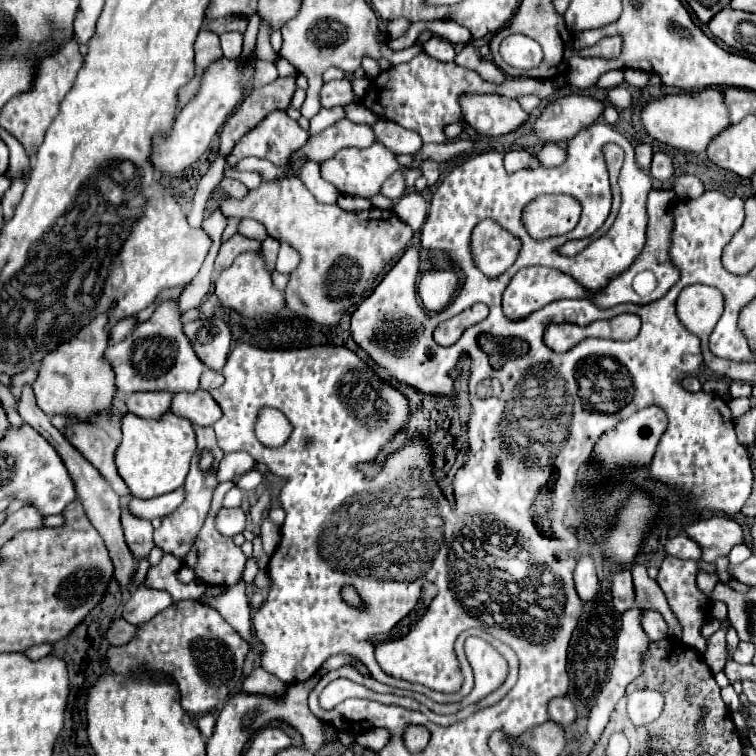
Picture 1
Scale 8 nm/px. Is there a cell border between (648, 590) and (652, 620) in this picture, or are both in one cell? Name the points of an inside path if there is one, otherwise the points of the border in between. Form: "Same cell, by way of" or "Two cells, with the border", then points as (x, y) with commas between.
Two cells, with the border (640, 607), (659, 611), (663, 615), (668, 624), (668, 636)

